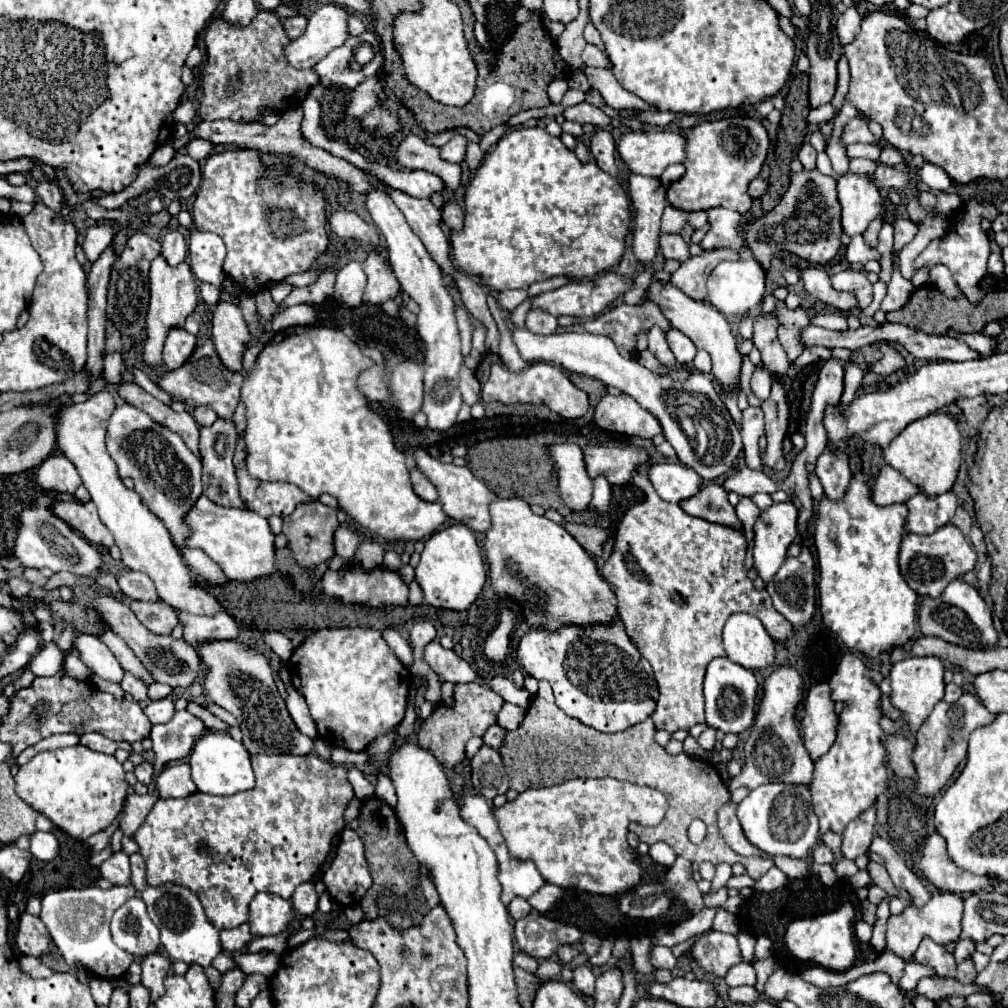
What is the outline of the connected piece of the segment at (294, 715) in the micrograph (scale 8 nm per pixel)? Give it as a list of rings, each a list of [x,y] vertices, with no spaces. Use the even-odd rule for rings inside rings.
[[[293,685],[287,687],[287,695],[289,695],[287,697],[287,711],[289,711],[293,723],[297,725],[297,729],[303,735],[307,735],[307,737],[311,737],[315,741],[317,739],[317,729],[315,729],[315,721],[309,715],[309,709],[305,705],[305,699],[295,691]]]

